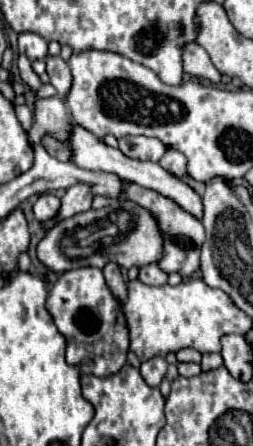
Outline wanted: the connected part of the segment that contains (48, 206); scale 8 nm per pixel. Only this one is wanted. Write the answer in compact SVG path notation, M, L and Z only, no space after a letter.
M44 193L36 199L34 203L34 217L42 223L42 221L48 221L48 217L54 217L56 215L56 209L60 207L60 199L52 193Z

